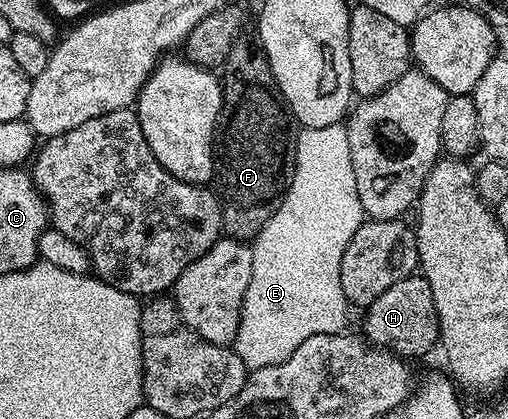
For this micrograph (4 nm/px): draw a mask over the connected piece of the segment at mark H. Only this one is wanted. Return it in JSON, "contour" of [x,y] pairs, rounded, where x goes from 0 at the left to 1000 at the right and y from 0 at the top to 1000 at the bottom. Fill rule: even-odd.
{"contour":[[[815,652],[778,671],[770,690],[746,699],[738,718],[717,735],[717,807],[738,828],[764,833],[799,862],[815,862],[862,826],[868,807],[864,757],[856,747],[856,709],[848,709],[848,680],[827,652]]]}

